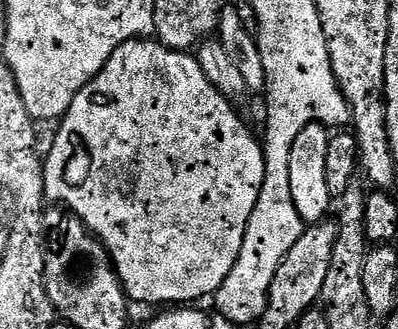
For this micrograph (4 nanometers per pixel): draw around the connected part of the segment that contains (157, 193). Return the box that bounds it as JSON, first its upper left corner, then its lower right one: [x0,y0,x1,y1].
[43,37,265,306]

